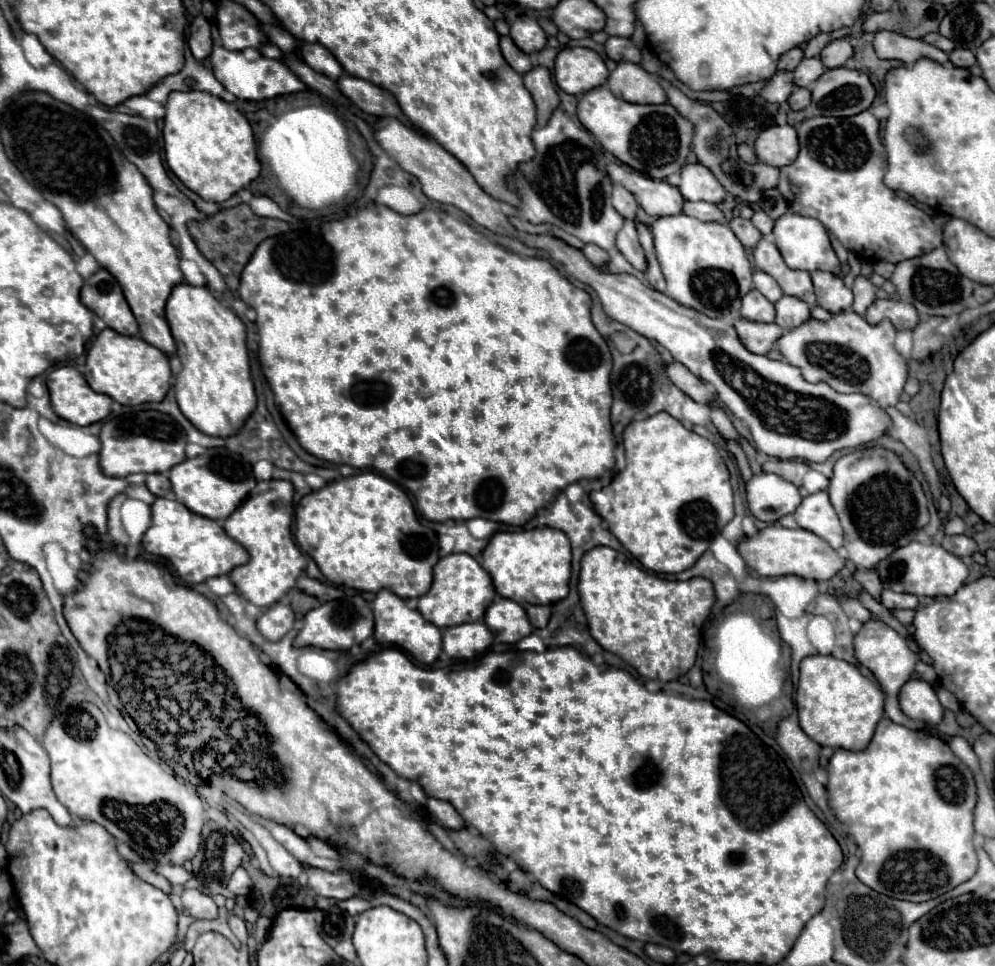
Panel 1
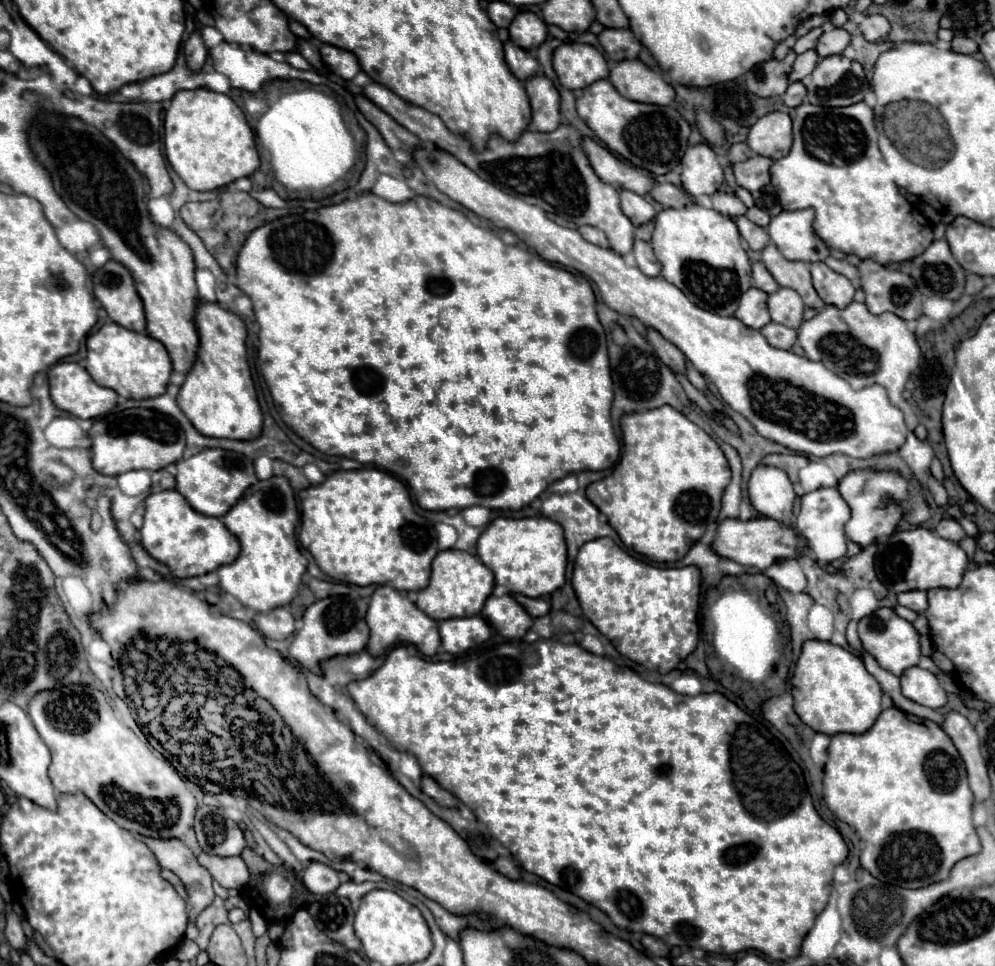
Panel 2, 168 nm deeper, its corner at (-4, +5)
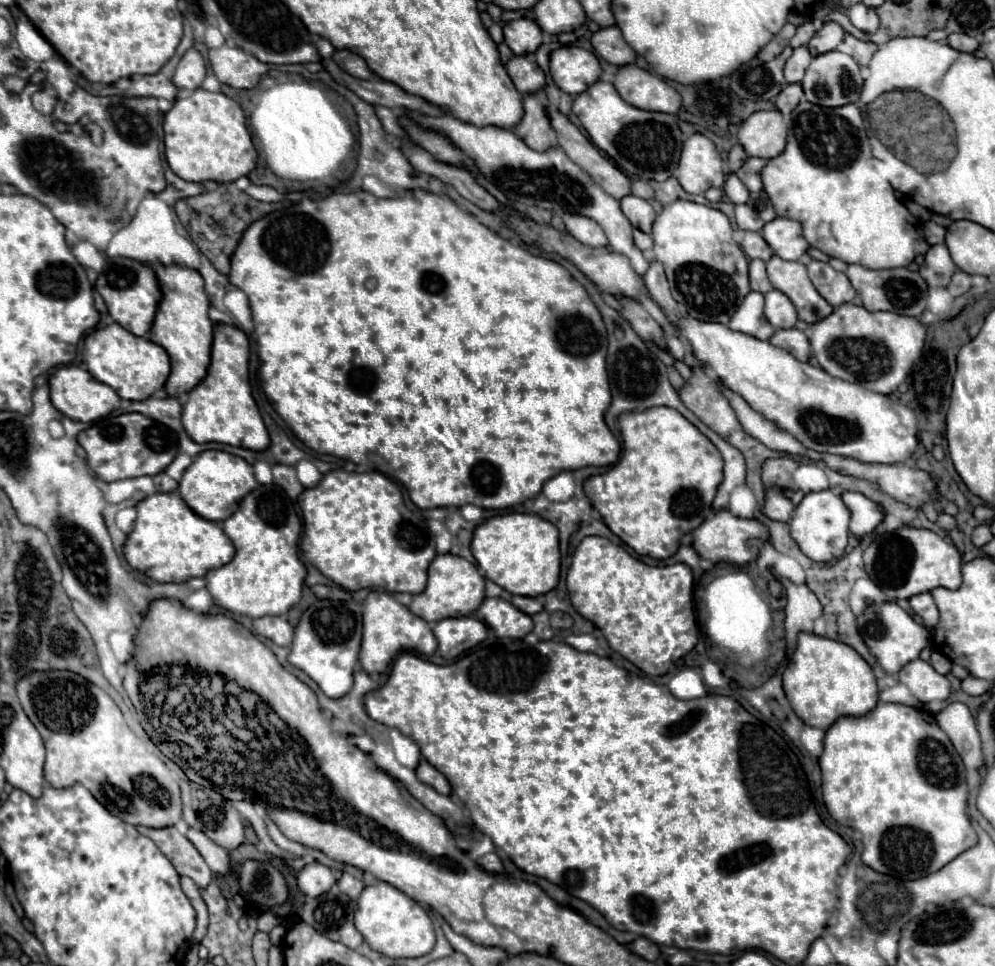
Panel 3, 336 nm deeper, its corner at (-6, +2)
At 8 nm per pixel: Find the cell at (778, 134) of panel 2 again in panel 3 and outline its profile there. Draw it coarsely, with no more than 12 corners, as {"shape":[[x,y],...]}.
{"shape":[[756,111],[738,129],[750,157],[772,159],[786,147],[780,111]]}

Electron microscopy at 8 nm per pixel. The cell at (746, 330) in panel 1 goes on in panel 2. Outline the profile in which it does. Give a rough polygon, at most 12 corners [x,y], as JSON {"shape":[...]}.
{"shape":[[770,322],[760,332],[774,348],[790,350],[796,330]]}

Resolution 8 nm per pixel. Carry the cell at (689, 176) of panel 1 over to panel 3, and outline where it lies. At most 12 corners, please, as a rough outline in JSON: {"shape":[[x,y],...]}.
{"shape":[[702,133],[684,141],[678,181],[688,193],[722,187],[722,157]]}

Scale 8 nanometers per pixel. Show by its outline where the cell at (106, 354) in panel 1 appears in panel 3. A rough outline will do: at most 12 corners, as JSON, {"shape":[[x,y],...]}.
{"shape":[[118,323],[84,339],[94,379],[144,401],[170,375],[168,353]]}

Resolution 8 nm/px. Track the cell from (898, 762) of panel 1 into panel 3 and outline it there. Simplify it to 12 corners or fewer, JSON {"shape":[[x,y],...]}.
{"shape":[[928,711],[824,735],[828,813],[920,879],[976,845],[966,771]]}

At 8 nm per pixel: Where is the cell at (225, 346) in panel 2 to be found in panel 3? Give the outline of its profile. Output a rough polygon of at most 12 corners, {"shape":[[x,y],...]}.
{"shape":[[214,327],[212,363],[188,393],[196,443],[270,445],[248,383],[248,337]]}

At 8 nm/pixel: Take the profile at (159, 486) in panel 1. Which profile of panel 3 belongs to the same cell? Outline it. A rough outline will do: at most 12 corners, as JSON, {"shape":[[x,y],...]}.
{"shape":[[166,473],[154,477],[160,491],[176,491],[178,481]]}

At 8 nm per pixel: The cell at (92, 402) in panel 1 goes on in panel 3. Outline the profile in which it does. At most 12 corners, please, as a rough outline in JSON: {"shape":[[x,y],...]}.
{"shape":[[58,367],[50,401],[82,423],[120,407],[112,387],[86,369]]}

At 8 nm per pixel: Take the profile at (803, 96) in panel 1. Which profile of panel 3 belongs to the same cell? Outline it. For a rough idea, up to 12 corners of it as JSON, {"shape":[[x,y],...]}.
{"shape":[[798,83],[786,85],[774,99],[776,109],[788,115],[804,97]]}

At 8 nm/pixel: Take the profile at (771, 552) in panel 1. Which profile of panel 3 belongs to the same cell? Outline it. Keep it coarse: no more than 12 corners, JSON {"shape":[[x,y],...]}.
{"shape":[[726,509],[704,519],[692,547],[712,563],[754,561],[768,541],[760,521]]}

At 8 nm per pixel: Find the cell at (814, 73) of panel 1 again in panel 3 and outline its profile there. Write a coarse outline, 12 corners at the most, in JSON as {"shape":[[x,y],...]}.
{"shape":[[794,49],[784,67],[786,83],[800,83],[812,55]]}

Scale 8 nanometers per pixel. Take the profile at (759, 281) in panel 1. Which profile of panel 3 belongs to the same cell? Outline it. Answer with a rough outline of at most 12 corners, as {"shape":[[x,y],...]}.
{"shape":[[752,259],[748,267],[754,291],[768,293],[772,289],[766,263]]}

